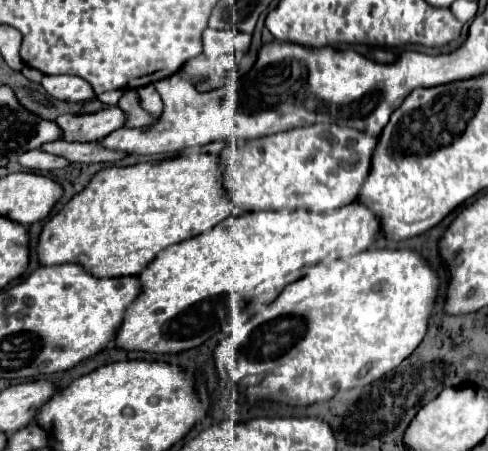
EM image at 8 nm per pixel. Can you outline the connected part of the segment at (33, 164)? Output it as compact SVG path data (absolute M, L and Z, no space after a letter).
M29 150L25 154L19 156L19 164L29 168L29 170L43 170L43 172L51 172L57 168L67 168L69 160L61 158L61 156L53 156L47 154L43 150Z

